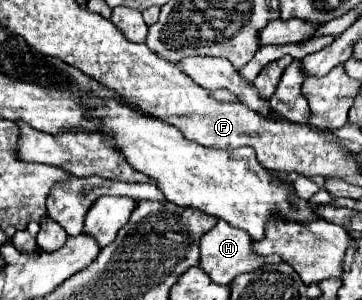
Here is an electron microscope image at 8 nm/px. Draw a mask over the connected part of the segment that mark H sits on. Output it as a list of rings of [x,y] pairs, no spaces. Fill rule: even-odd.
[[[219,220],[215,224],[213,230],[205,232],[201,236],[201,242],[199,242],[199,248],[201,248],[201,260],[199,260],[199,268],[203,272],[209,274],[209,278],[215,282],[215,284],[229,284],[237,274],[243,274],[243,272],[251,272],[251,270],[257,270],[265,264],[275,264],[275,262],[281,262],[279,256],[257,256],[253,250],[251,250],[251,236],[241,230],[241,228],[235,228],[235,226],[229,226],[225,224],[225,220]]]

